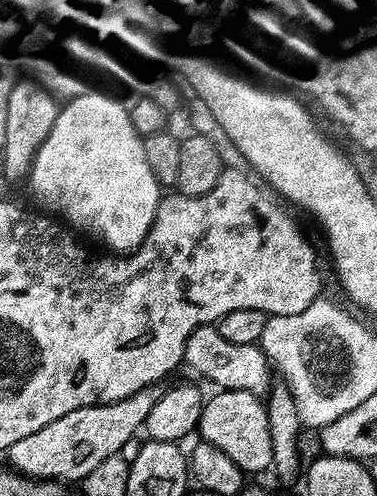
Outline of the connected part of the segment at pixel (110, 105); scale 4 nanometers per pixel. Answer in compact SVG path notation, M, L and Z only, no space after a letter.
M87 92L79 98L69 99L59 109L56 124L52 124L52 132L48 132L48 140L44 140L40 152L36 152L34 157L28 187L31 196L43 206L39 207L47 215L61 220L79 235L87 234L103 242L110 249L107 251L125 256L137 250L144 236L148 236L164 190L159 186L156 176L152 176L152 168L144 156L143 139L136 128L132 128L127 103L117 102L106 94L94 93Z

